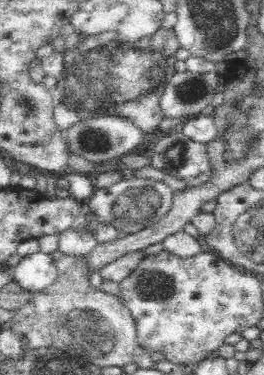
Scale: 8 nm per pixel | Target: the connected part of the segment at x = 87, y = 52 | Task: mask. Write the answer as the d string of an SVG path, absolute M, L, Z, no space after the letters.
M160 26L152 36L144 37L136 42L122 42L113 32L92 34L90 38L79 38L72 49L64 49L64 74L56 78L58 83L52 95L62 101L67 108L76 112L80 119L100 118L114 115L128 118L144 133L153 132L164 118L159 102L168 79L175 73L176 52L179 40L174 29Z

